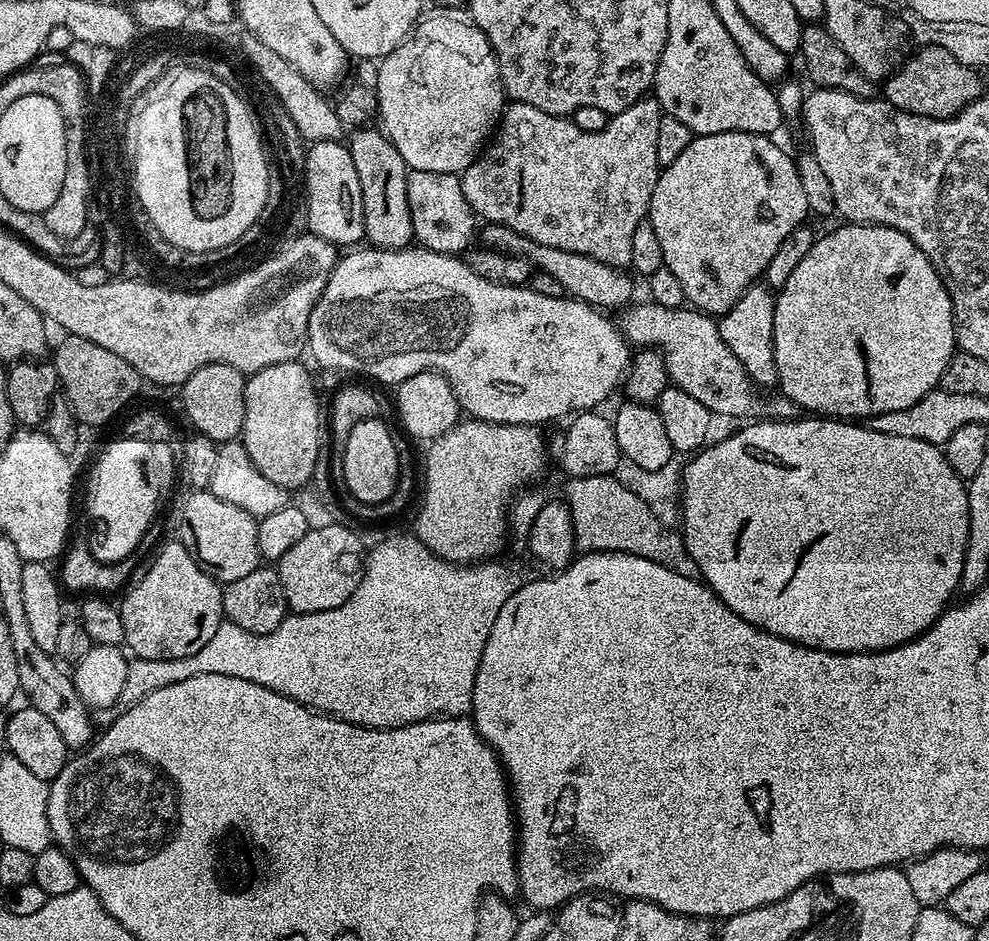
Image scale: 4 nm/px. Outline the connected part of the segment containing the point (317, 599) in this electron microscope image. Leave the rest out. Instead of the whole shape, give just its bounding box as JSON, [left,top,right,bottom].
[275,524,366,613]

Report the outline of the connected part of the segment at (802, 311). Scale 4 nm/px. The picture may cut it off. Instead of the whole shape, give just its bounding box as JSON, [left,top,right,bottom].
[774,222,958,422]

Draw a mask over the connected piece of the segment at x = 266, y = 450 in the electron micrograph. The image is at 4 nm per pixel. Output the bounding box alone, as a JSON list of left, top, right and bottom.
[242,362,322,490]

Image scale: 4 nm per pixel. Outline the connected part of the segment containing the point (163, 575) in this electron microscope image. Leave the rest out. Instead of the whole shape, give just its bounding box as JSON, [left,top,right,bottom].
[118,541,225,660]

